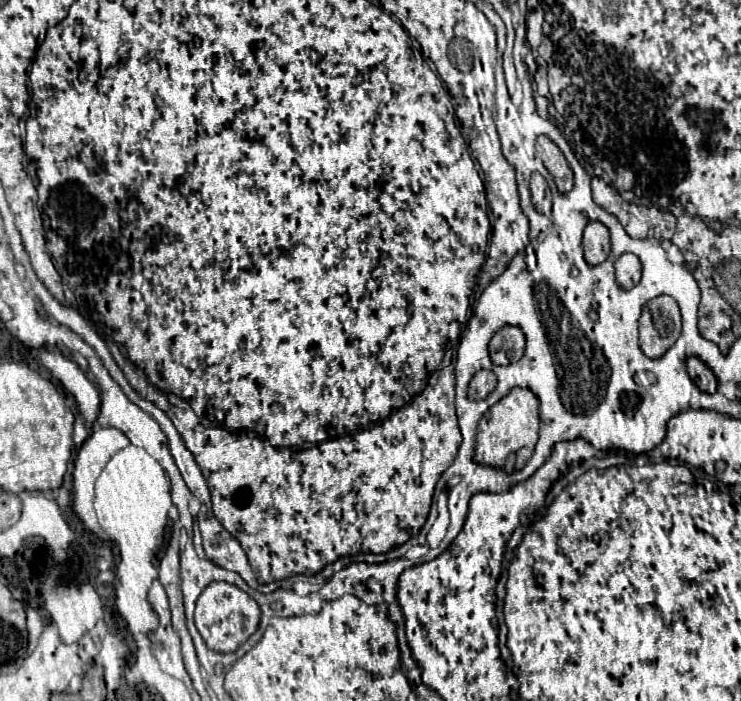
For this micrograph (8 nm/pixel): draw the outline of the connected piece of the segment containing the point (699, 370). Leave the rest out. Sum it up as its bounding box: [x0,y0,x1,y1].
[688,357,718,393]

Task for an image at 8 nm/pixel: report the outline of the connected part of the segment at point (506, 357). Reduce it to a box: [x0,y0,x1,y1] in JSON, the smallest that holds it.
[490,325,526,365]

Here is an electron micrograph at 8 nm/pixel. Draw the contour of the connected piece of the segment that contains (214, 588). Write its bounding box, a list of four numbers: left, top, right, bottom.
[196,583,260,653]

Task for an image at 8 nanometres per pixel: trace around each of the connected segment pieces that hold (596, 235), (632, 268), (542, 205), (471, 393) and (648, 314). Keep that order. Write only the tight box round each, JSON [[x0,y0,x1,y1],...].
[[584,221,610,265],[614,253,642,289],[530,173,552,217],[468,369,496,399],[640,295,680,359]]

